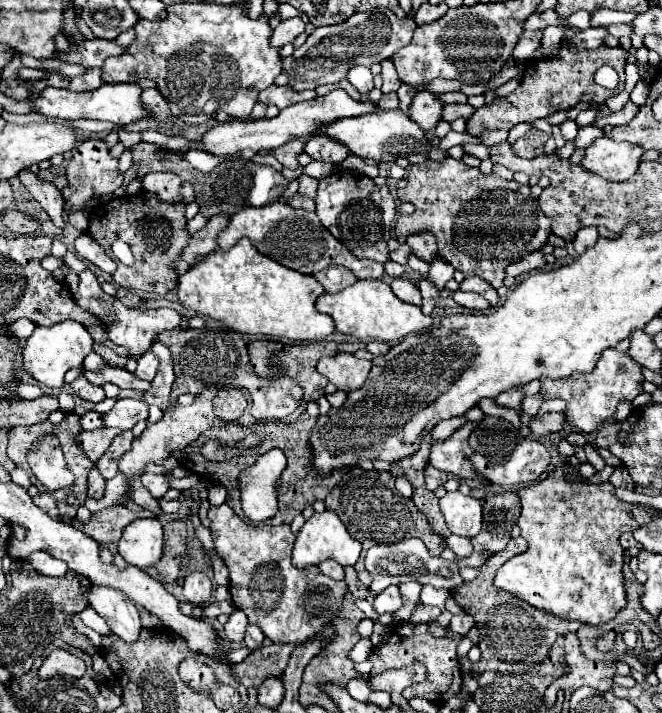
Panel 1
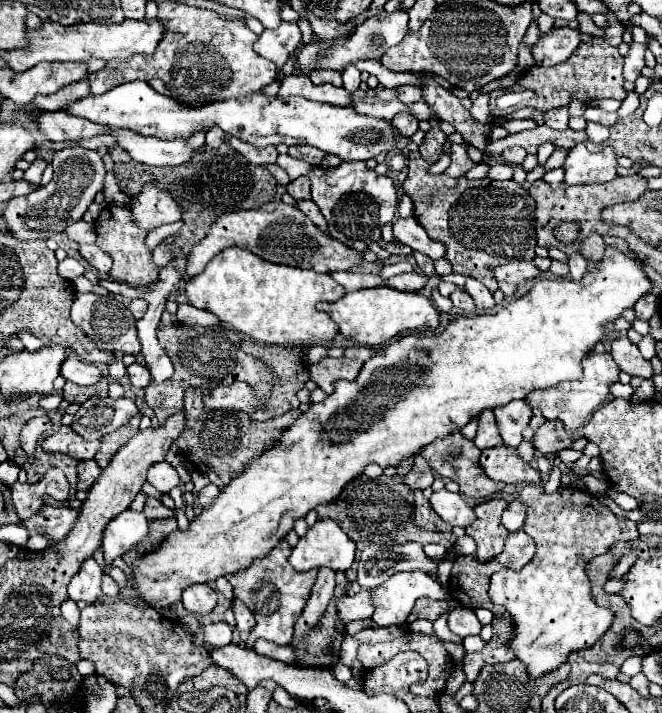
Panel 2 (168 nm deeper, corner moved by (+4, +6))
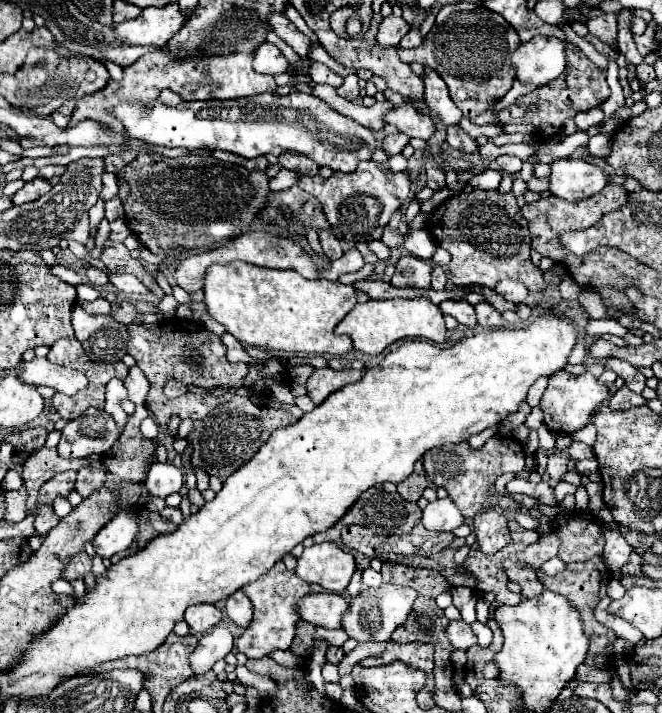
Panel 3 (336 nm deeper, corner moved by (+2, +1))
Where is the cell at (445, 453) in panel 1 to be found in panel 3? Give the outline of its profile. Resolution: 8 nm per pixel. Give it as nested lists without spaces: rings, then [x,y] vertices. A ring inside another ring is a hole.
[[[494,436],[478,450],[470,448],[468,442],[434,448],[424,454],[422,462],[424,462],[426,474],[432,480],[432,484],[448,490],[450,498],[454,500],[454,504],[458,506],[458,510],[462,512],[464,518],[474,518],[476,514],[502,504],[502,496],[496,492],[494,482],[504,472],[522,472],[524,470],[522,450],[524,450],[524,444],[518,442],[516,438],[510,438],[510,444],[506,444],[506,440]]]

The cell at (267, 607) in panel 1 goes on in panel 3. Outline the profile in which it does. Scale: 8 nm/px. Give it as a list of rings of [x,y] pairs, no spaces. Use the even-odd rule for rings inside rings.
[[[278,562],[270,572],[266,572],[262,578],[242,586],[244,594],[252,600],[254,604],[254,620],[252,624],[244,630],[244,634],[238,638],[236,646],[242,654],[248,658],[264,658],[272,650],[288,650],[294,638],[294,628],[296,622],[300,620],[298,616],[298,600],[306,594],[310,594],[310,582],[304,582],[302,578],[296,576],[294,570],[286,570],[282,562]]]

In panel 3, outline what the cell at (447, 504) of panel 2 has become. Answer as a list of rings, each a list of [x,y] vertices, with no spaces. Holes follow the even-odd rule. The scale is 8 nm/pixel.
[[[442,498],[436,502],[430,502],[422,510],[422,524],[428,530],[436,532],[452,532],[458,526],[466,524],[466,518],[460,514],[460,510],[454,506],[450,498]]]

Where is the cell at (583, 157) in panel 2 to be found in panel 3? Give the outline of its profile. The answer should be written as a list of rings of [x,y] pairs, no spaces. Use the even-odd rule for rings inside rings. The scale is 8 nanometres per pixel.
[[[556,160],[550,172],[550,192],[564,200],[582,200],[608,184],[602,166],[586,160]]]

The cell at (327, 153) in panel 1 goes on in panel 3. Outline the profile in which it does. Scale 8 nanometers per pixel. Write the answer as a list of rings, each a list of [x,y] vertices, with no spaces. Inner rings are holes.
[[[282,152],[278,158],[278,164],[282,168],[290,168],[290,170],[296,170],[296,172],[308,174],[308,176],[314,176],[320,170],[320,166],[316,162],[312,162],[310,158],[302,156],[302,154],[292,154],[292,152]]]

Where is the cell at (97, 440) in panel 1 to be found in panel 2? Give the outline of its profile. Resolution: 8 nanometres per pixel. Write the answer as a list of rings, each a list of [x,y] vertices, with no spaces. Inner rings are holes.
[[[64,425],[42,441],[42,449],[46,453],[66,453],[74,459],[94,459],[96,449],[100,449],[100,441],[86,441]]]

